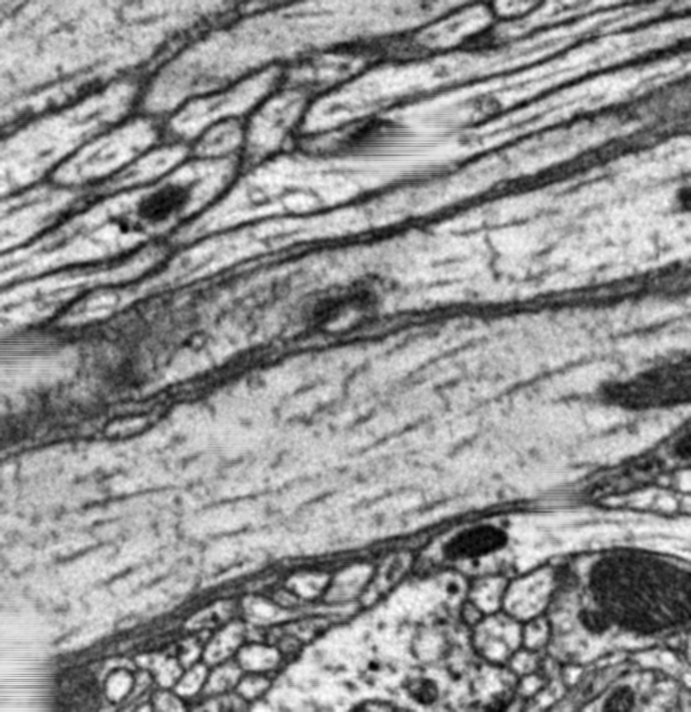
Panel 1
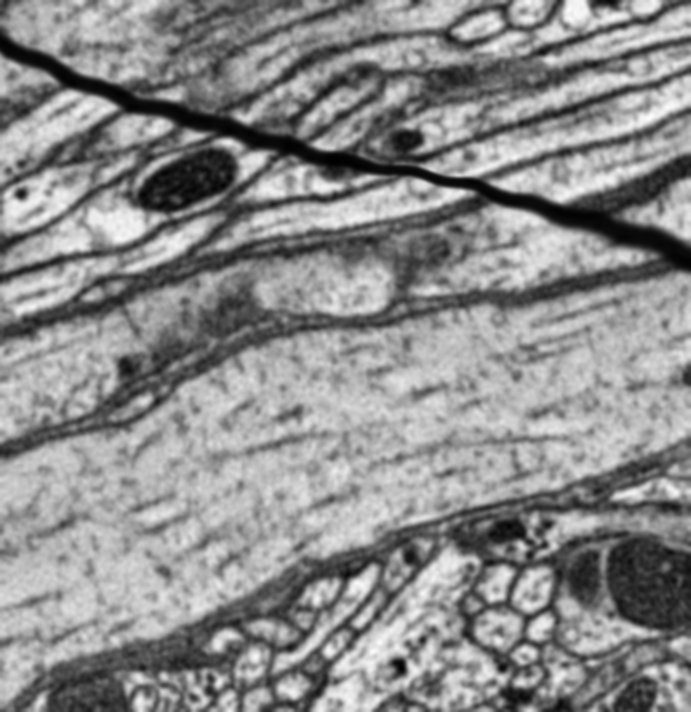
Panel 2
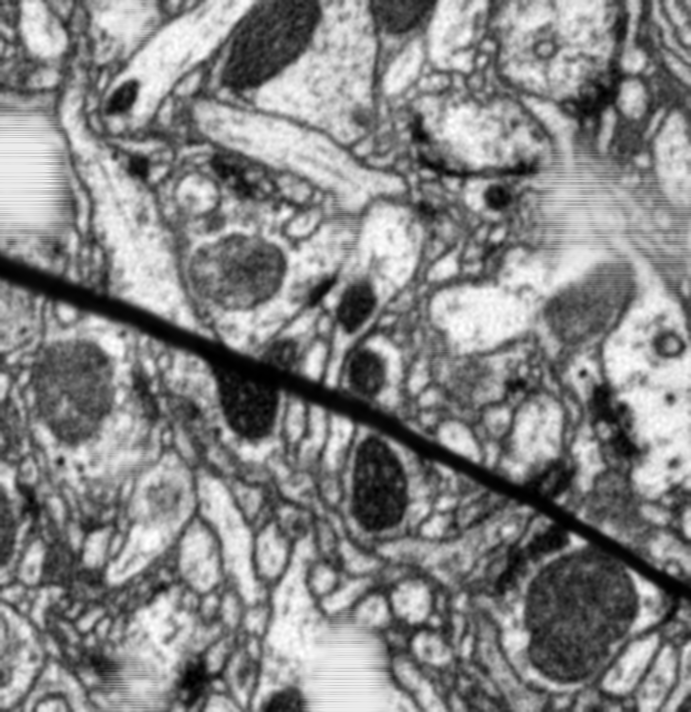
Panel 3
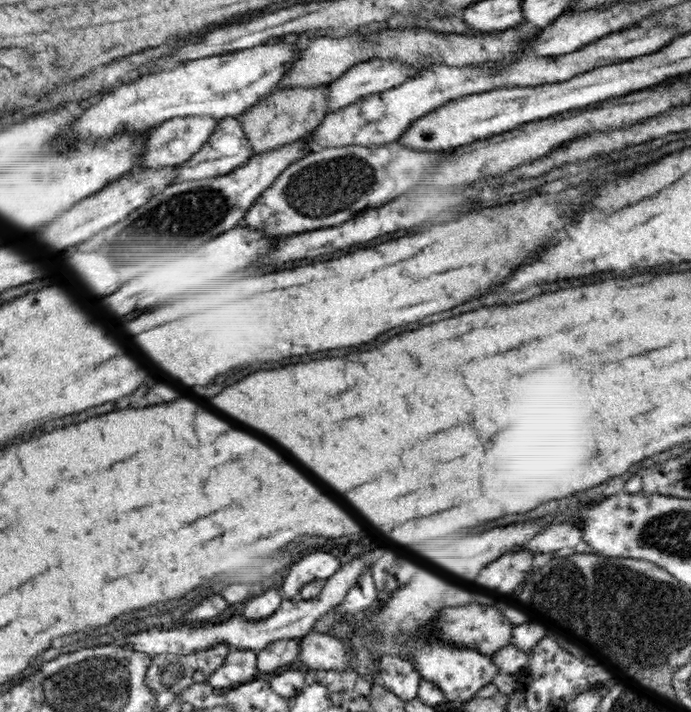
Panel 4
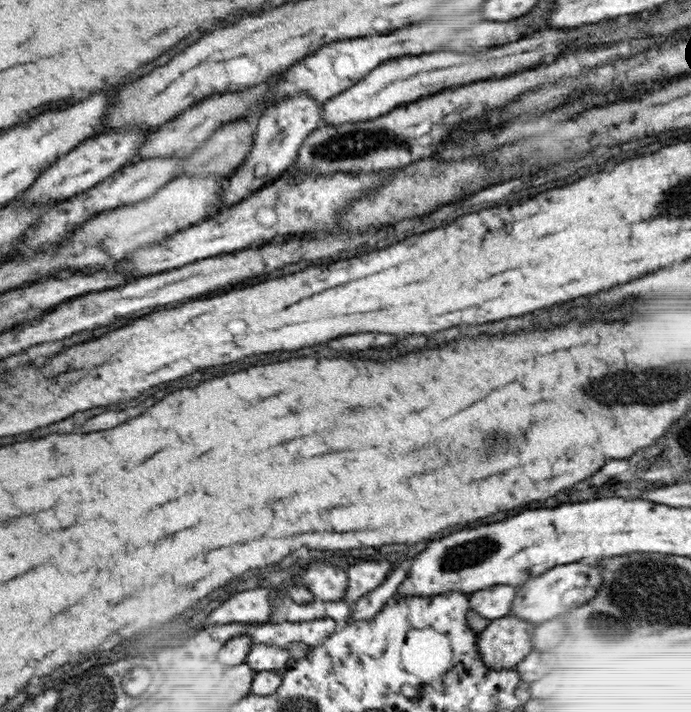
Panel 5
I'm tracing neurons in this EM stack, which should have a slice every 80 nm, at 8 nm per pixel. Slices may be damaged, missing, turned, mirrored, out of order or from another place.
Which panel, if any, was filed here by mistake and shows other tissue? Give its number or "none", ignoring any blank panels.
3

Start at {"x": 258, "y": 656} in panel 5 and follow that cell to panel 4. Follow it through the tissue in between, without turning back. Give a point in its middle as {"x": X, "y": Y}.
{"x": 316, "y": 651}

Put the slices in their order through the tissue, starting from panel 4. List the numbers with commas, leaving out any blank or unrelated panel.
4, 2, 1, 5

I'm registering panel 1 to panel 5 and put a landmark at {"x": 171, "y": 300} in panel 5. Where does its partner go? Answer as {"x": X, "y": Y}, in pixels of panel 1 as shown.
{"x": 176, "y": 286}

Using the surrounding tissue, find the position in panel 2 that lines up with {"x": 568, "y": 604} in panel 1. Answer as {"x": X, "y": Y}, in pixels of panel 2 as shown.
{"x": 584, "y": 595}

